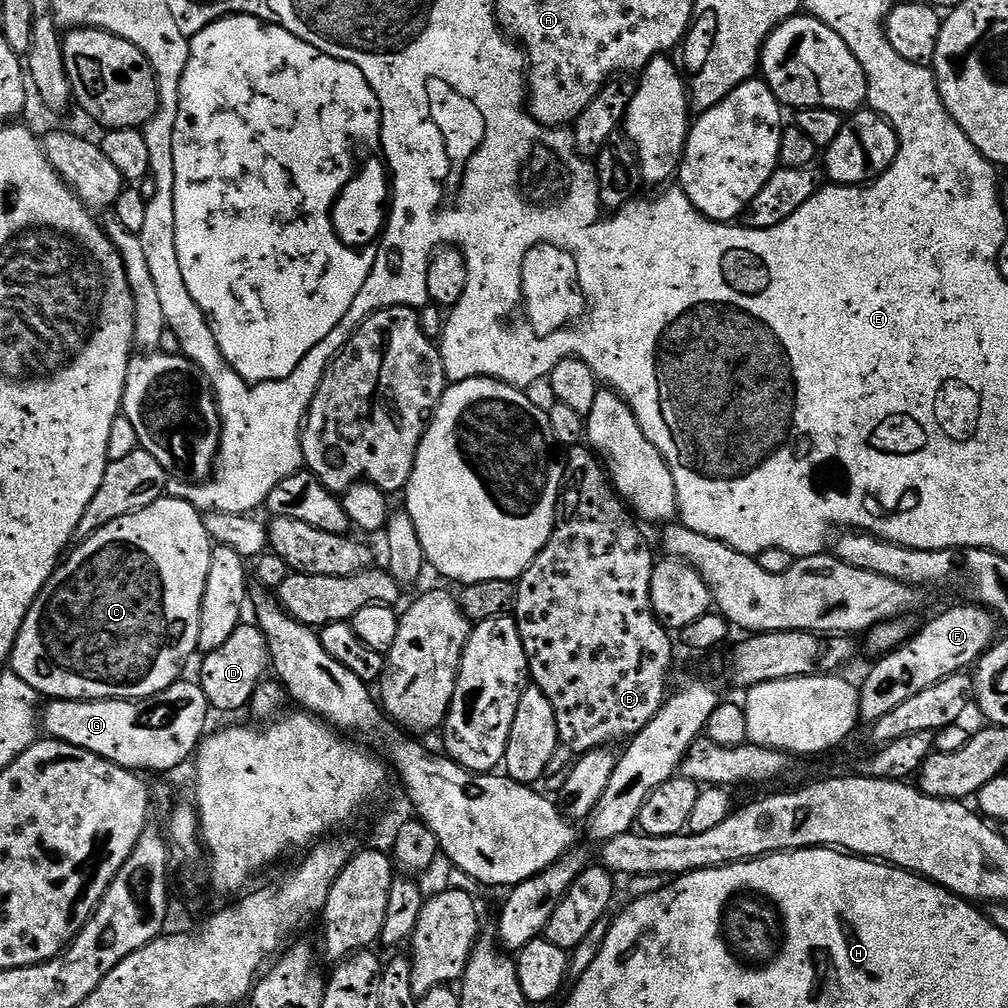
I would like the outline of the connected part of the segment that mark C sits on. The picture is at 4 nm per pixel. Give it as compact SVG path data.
M168 494L134 514L114 518L114 522L102 526L102 530L95 532L90 539L79 541L67 553L66 559L57 567L54 575L46 582L46 586L40 591L38 598L30 606L30 610L22 622L22 630L18 634L16 645L10 657L11 671L16 672L18 678L28 683L44 698L57 700L145 700L151 696L157 696L159 692L166 690L171 684L175 684L181 679L180 671L183 670L184 663L192 655L197 655L202 594L206 590L206 574L210 574L210 554L213 547L210 534L204 525L204 516L200 509L193 506L187 498L175 500L171 494Z

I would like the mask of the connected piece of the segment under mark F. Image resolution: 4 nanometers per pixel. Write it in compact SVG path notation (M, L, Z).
M975 602L967 603L938 615L917 635L911 635L895 651L874 662L876 664L867 674L863 684L861 682L858 690L859 721L863 725L875 724L878 719L892 713L895 707L920 694L922 690L926 690L942 678L971 669L992 647L997 639L996 617L987 608L982 608Z

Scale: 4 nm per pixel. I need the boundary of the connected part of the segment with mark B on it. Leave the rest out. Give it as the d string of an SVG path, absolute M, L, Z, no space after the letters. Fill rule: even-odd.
M569 447L560 500L556 504L556 527L534 562L530 562L528 569L515 581L514 615L528 655L531 683L550 698L560 744L575 754L616 746L612 744L637 736L654 714L658 714L669 691L673 633L661 624L652 609L650 582L654 555L639 526L637 517L620 499L591 447Z

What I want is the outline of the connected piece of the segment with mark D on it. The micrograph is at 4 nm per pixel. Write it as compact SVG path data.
M241 622L238 630L234 630L234 634L230 634L230 638L222 647L213 652L203 653L202 659L204 661L200 664L198 683L206 694L209 709L216 711L217 708L220 712L236 712L239 708L247 709L252 703L254 690L258 690L258 686L264 683L270 672L268 643L262 634L262 630L252 622Z

